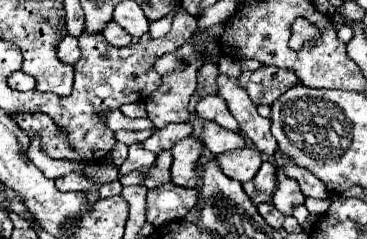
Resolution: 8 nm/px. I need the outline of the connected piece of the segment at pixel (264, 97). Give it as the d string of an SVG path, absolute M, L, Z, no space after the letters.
M261 65L257 71L241 73L239 81L255 105L273 105L291 85L299 83L299 77L287 69Z

